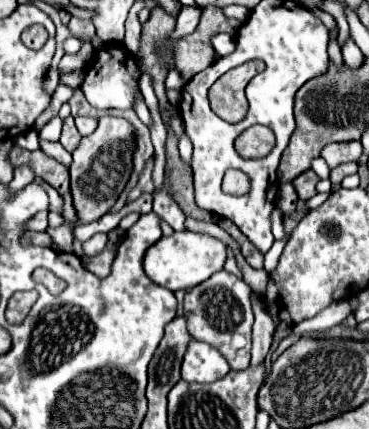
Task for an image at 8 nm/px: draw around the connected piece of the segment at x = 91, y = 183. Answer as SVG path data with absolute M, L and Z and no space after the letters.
M103 116L99 118L99 126L93 134L81 138L79 146L73 152L71 172L71 196L77 204L79 224L89 224L99 220L103 214L111 210L123 186L129 180L133 166L133 126L123 118Z

